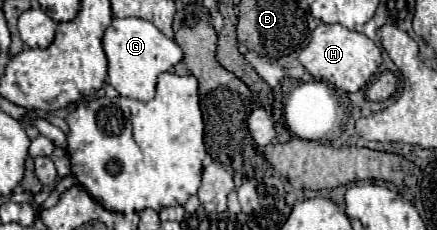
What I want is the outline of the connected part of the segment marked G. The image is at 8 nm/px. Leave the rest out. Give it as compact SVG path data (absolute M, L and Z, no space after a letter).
M115 17L103 35L103 49L109 59L109 83L121 97L137 101L151 101L155 97L157 77L163 71L171 71L183 59L183 51L173 39L167 39L151 21L137 17Z

